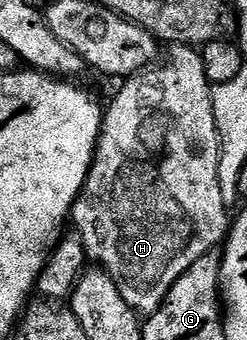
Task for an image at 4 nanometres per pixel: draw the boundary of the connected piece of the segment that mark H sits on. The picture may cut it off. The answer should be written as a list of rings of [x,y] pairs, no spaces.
[[[176,44],[168,49],[165,66],[151,67],[138,75],[123,81],[122,88],[115,96],[111,106],[107,107],[104,115],[104,125],[100,127],[100,141],[96,143],[96,156],[92,159],[92,168],[84,183],[84,189],[72,208],[70,217],[75,231],[82,234],[84,251],[89,257],[98,260],[99,265],[115,280],[120,293],[131,308],[140,314],[151,314],[163,306],[164,299],[170,294],[172,287],[198,258],[202,258],[210,251],[219,249],[225,243],[230,231],[230,206],[222,198],[222,186],[219,185],[220,131],[216,125],[213,110],[213,84],[205,68],[203,55],[191,45]]]

